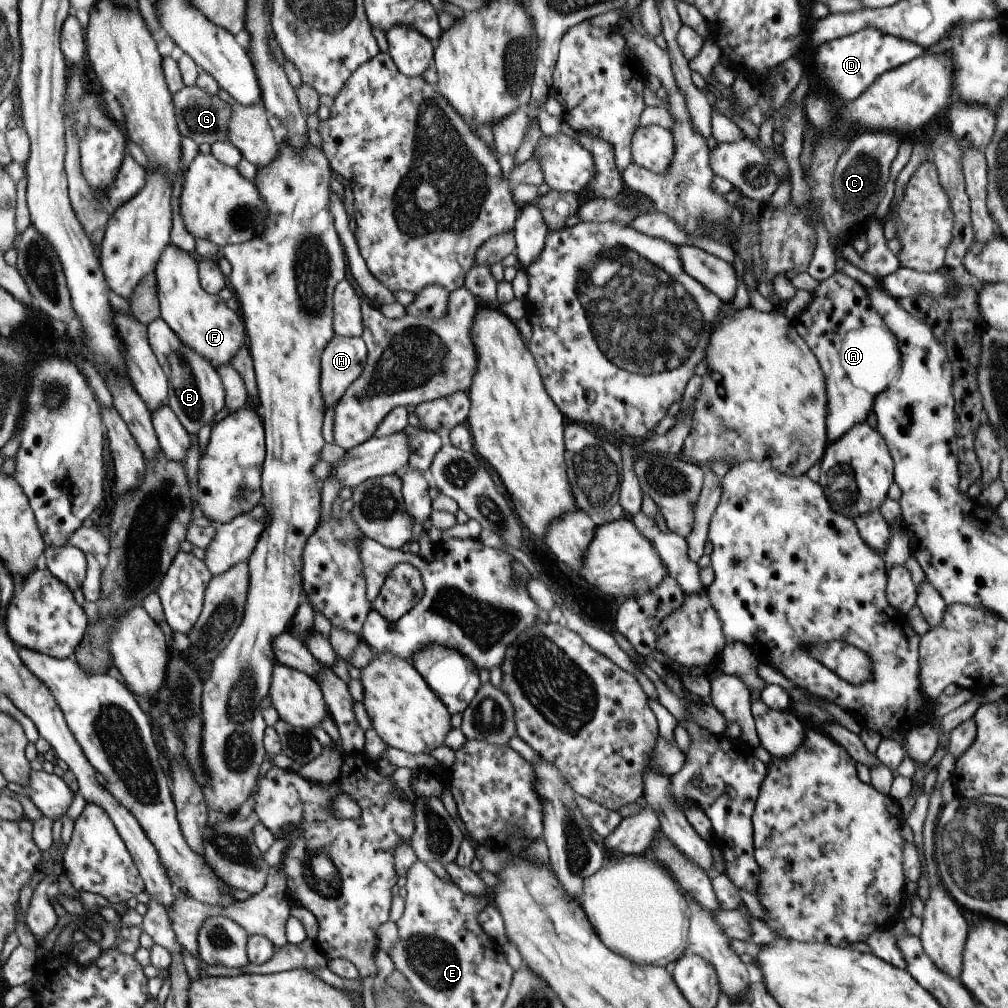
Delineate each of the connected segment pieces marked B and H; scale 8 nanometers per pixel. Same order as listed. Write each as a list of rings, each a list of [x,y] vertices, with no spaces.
[[[155,317],[146,326],[146,339],[167,381],[166,405],[173,411],[187,434],[197,434],[199,428],[207,422],[212,426],[213,415],[224,407],[224,390],[216,369],[197,351],[194,352],[183,344],[161,317]]]
[[[333,335],[320,354],[319,390],[324,411],[333,406],[362,373],[366,365],[366,346],[359,337]]]

